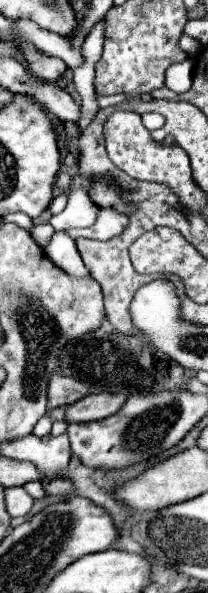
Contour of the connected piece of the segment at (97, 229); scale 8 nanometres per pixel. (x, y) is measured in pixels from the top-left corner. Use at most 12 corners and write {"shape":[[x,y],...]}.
{"shape":[[98,208],[88,228],[66,230],[70,238],[108,240],[120,234],[128,218],[114,208]]}

